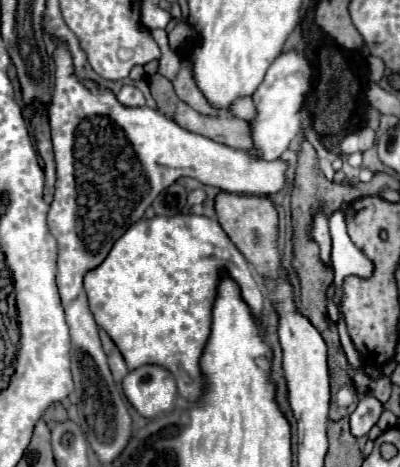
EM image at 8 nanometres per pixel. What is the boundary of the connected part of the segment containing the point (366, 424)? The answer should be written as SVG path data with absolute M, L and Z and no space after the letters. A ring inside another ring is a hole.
M365 392L359 398L355 412L349 416L353 436L365 436L371 430L371 426L377 424L381 412L383 412L383 404L371 392Z

